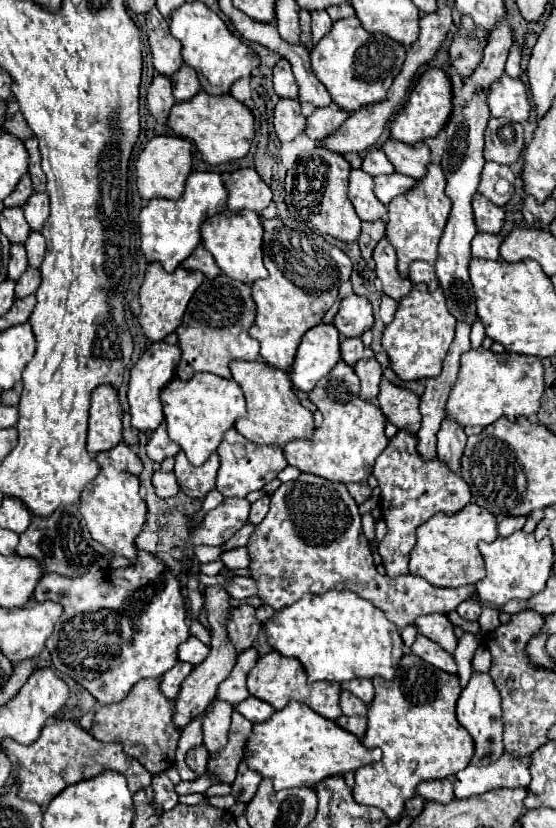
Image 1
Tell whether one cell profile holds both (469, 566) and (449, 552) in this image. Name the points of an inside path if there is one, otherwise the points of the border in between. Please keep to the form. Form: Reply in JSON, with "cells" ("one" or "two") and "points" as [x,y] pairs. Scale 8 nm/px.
{"cells":"one","points":[[472,560]]}

